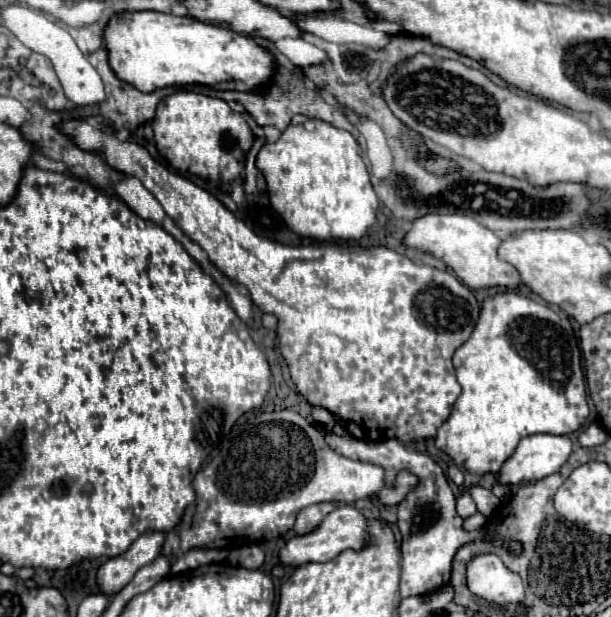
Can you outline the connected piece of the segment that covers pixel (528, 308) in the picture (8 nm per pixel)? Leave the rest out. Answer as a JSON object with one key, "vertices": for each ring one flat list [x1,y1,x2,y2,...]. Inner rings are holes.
{"vertices":[[496,293,486,297,470,339,454,353,454,369,462,393,452,407,450,419,438,429,436,447,450,455,458,467,484,475,498,473,516,451,520,439,528,435,570,435,578,431,590,413,580,355,570,319,558,315,546,303,532,301,518,293]]}

